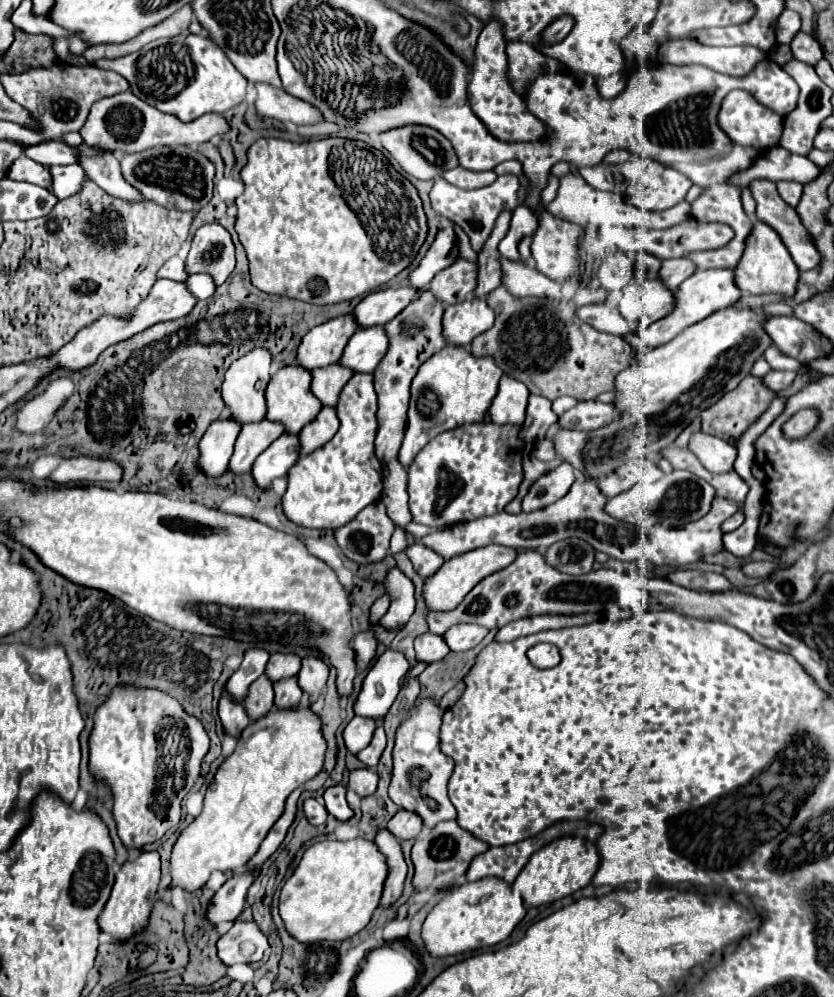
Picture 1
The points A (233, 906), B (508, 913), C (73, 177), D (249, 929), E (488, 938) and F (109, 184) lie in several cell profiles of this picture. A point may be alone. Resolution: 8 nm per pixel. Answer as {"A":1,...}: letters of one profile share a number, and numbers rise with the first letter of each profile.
{"A":1,"B":2,"C":3,"D":4,"E":2,"F":5}

